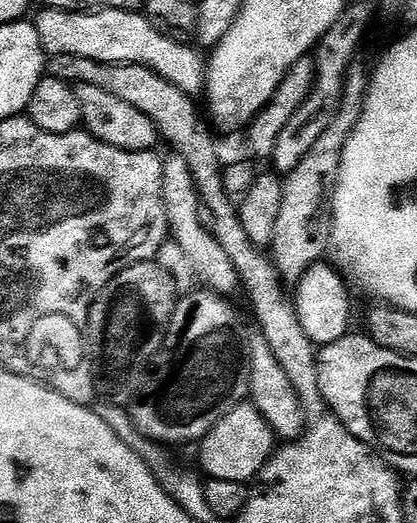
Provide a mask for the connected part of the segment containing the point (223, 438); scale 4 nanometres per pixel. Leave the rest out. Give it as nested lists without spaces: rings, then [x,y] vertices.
[[[243,402],[235,406],[207,436],[202,437],[200,447],[202,468],[209,479],[246,484],[257,477],[274,455],[276,434],[268,426],[268,422],[264,422],[260,410],[256,410],[249,402]]]

